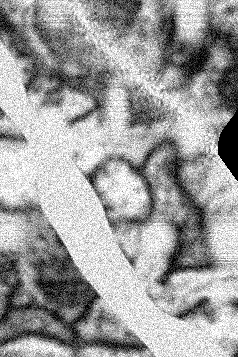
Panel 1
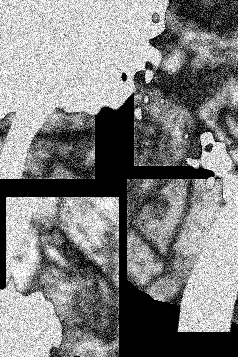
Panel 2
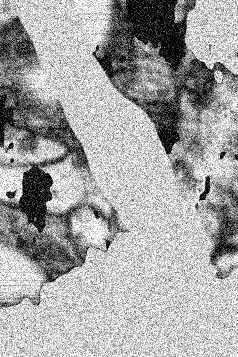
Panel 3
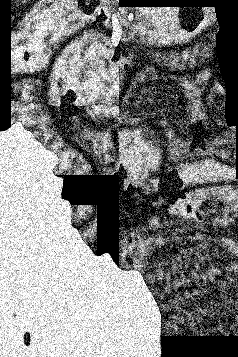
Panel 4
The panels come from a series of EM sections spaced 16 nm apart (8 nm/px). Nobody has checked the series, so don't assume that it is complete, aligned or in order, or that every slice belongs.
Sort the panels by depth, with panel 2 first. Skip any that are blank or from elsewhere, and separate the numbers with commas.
2, 3, 1, 4

